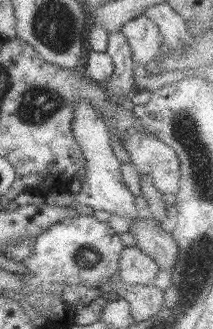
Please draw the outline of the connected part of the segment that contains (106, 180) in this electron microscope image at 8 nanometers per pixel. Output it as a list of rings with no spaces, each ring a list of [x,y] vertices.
[[[78,99],[73,106],[71,131],[84,157],[85,170],[84,176],[80,178],[80,190],[74,194],[73,204],[84,204],[93,210],[104,210],[109,214],[130,218],[131,221],[138,219],[142,214],[134,207],[132,193],[125,187],[118,170],[120,163],[108,145],[109,128],[100,112],[86,99]]]

